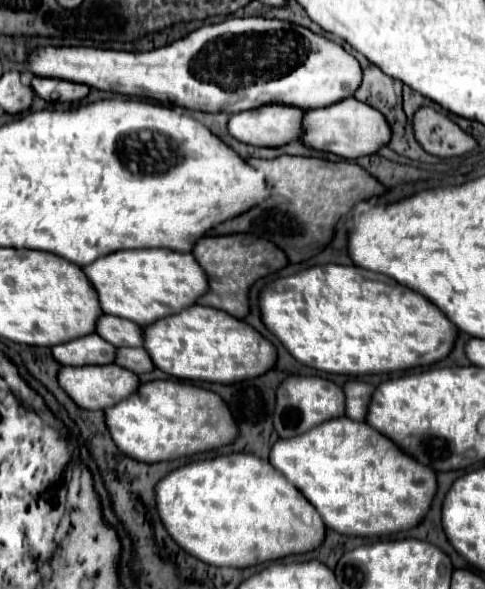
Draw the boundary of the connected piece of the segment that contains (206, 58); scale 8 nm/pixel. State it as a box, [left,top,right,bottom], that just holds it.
[27,18,361,114]

